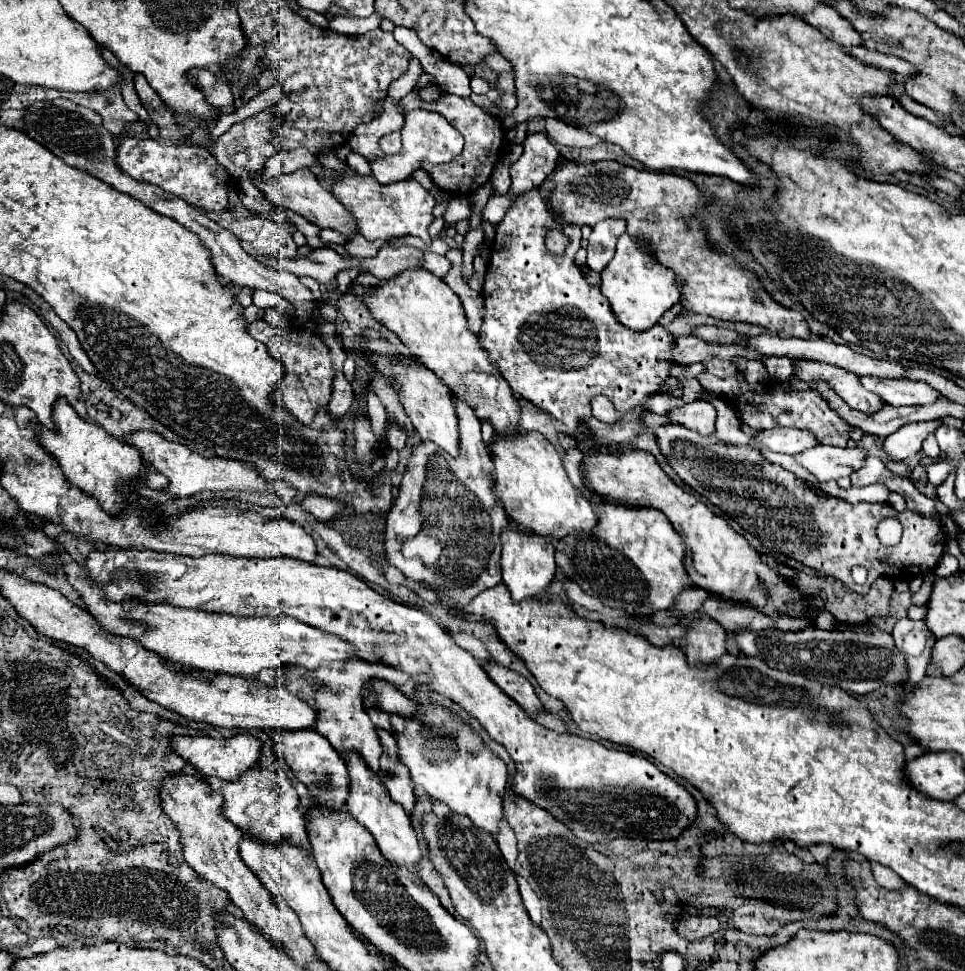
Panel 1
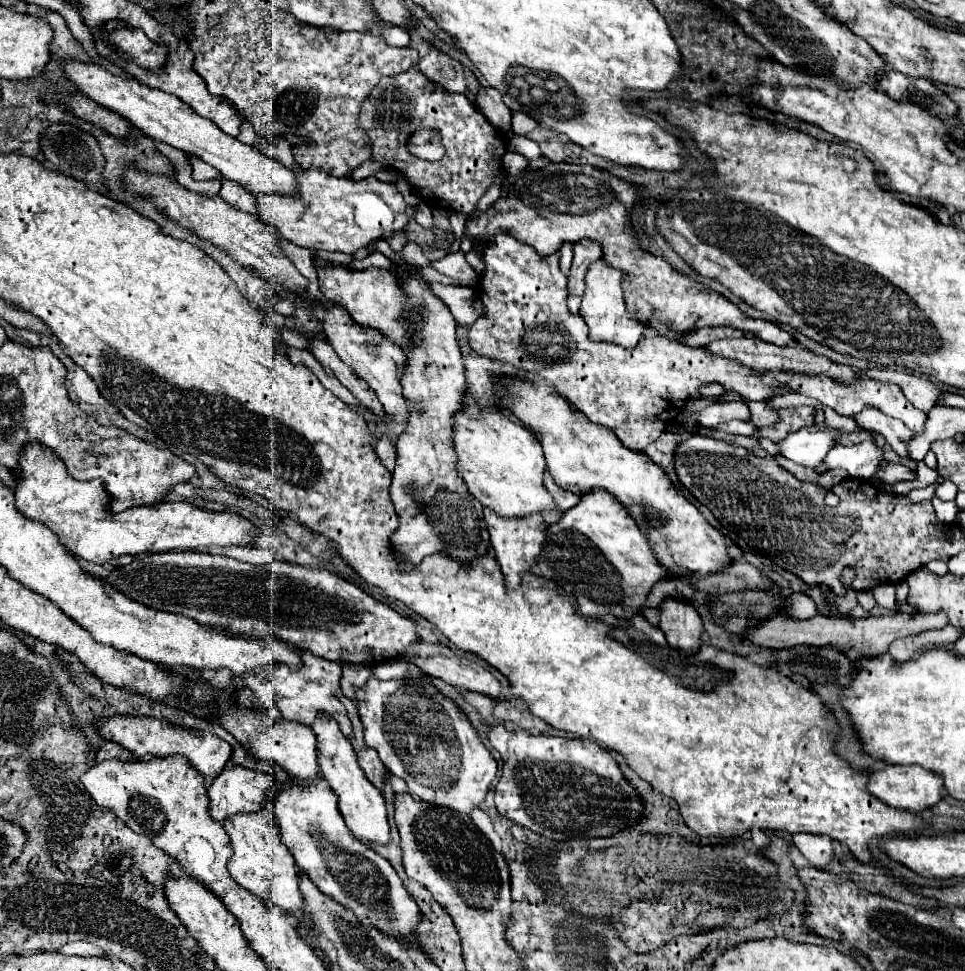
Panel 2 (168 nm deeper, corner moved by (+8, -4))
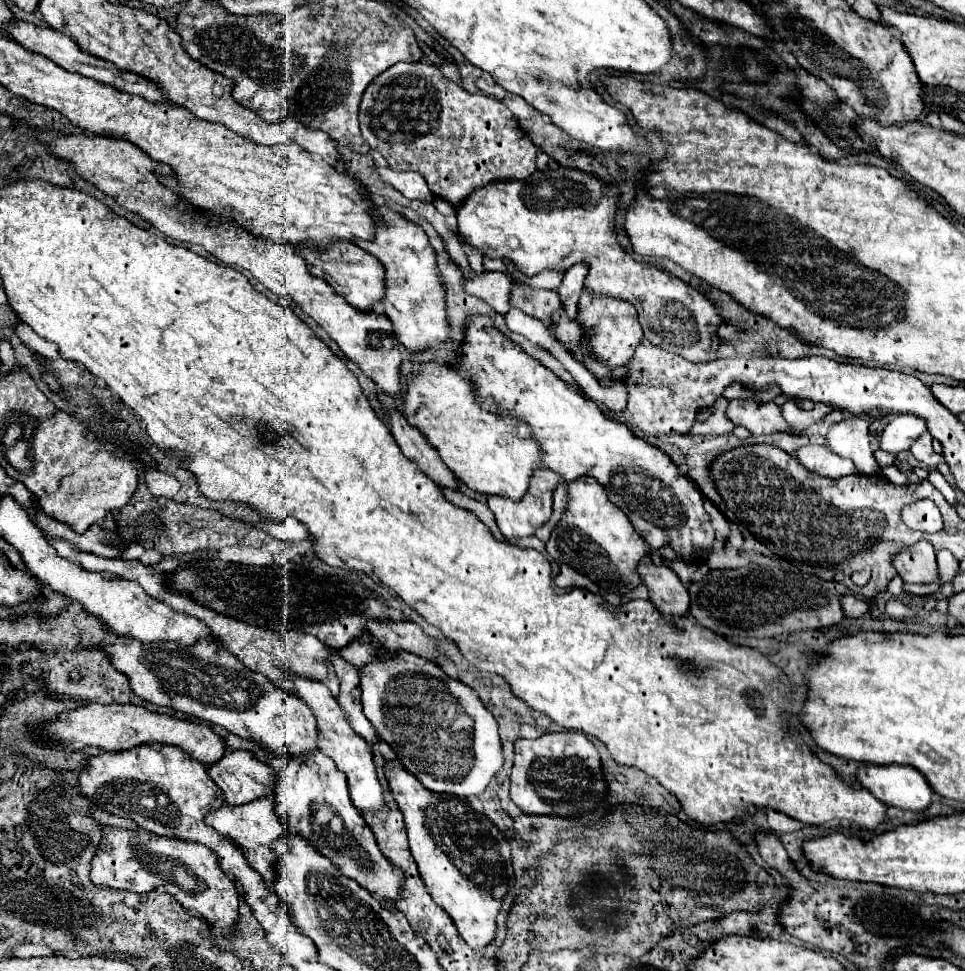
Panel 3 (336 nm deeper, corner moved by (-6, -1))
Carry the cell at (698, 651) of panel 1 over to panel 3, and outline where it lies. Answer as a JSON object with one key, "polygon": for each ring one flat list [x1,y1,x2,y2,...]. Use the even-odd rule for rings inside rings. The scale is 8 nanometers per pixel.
{"polygon":[[646,556,638,564,638,574,642,578,642,584,648,588,650,602,664,616,668,618,688,616,688,604,690,604,688,590,682,586,678,576,668,566,664,566,660,560]]}

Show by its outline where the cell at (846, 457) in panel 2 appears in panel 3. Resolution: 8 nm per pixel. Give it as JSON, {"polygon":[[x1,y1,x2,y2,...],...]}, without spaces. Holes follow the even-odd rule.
{"polygon":[[914,414,892,416,880,436,880,448,892,454,910,450,910,446,926,432,926,422]]}

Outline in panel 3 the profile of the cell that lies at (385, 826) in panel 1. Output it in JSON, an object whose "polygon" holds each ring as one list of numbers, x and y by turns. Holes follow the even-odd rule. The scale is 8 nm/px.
{"polygon":[[286,672,288,680,294,682,296,694,312,708,312,714,316,718,316,726,318,726,318,748,336,762,338,770,342,770,350,782,350,798,354,802,354,806,360,812,376,812,380,818,386,816,386,808,384,808,384,800,382,800,382,786,376,778,376,770,374,770,374,762,372,762,372,754,370,748,366,744,366,740,356,734,352,730,352,726,348,724,342,708,336,704,332,692,320,684,318,680,310,680,310,678,302,678,296,676,294,672]]}

